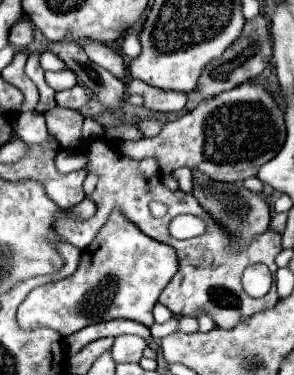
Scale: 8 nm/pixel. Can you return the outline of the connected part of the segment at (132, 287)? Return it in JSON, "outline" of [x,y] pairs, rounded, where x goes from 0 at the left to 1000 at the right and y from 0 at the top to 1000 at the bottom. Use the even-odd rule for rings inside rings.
{"outline":[[[395,555],[374,571],[367,592],[347,603],[347,613],[327,624],[320,645],[286,667],[279,699],[245,736],[231,736],[224,747],[197,747],[197,752],[136,763],[95,784],[95,795],[61,821],[61,864],[75,875],[156,869],[156,875],[190,880],[211,901],[231,901],[238,891],[252,891],[306,864],[401,853],[401,848],[456,853],[456,859],[476,859],[476,864],[497,864],[503,875],[517,875],[517,864],[524,864],[517,821],[537,805],[544,779],[565,768],[578,741],[599,731],[599,715],[605,715],[605,693],[599,693],[592,661],[503,635],[483,613],[469,613],[463,597],[449,597],[442,587],[429,587],[415,576],[408,555]]]}

